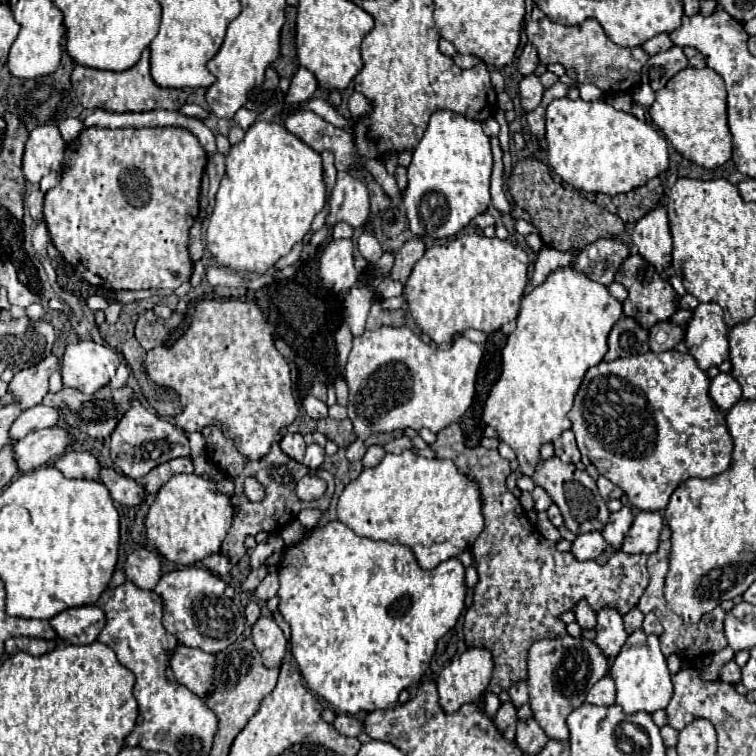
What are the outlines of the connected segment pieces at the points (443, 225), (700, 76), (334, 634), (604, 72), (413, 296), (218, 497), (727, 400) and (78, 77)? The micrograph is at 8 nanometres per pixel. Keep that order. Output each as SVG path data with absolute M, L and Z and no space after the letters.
M435 111L423 139L413 151L413 161L407 171L403 205L409 219L409 231L431 239L443 239L459 233L471 219L487 209L491 201L491 171L491 145L489 137L481 129L481 123L453 111Z
M687 67L687 69L679 71L673 79L667 81L667 85L663 89L659 89L655 93L655 103L649 107L649 115L651 115L653 123L665 133L667 141L685 159L689 159L705 169L715 169L731 159L731 131L727 125L727 91L725 91L725 83L723 83L721 75L715 73L713 69Z
M329 521L325 527L313 527L305 533L303 541L285 547L283 557L281 557L281 565L279 565L279 613L283 615L283 619L289 623L291 627L291 653L299 665L301 675L305 677L309 689L313 693L317 693L319 697L323 697L333 711L337 713L347 713L347 715L361 715L361 713L369 713L375 709L395 709L399 703L399 693L407 687L415 687L425 671L429 669L431 657L435 653L437 641L457 623L465 603L465 567L461 565L459 559L447 559L443 561L439 567L435 567L433 571L425 571L417 565L415 555L411 553L409 547L405 545L395 545L395 543L387 543L387 541L375 541L369 537L361 537L357 533L353 533L347 525L343 525L341 521Z
M533 7L531 21L525 27L529 41L537 47L543 65L559 63L565 67L567 75L579 83L593 83L605 93L629 93L633 85L639 83L641 67L647 63L649 55L641 47L619 47L605 33L599 21L593 17L581 25L561 25L553 23L539 7Z
M465 231L425 251L403 287L403 299L419 329L439 345L449 343L453 335L465 329L493 333L517 319L519 301L527 285L527 267L529 257L517 245Z
M175 475L167 481L145 517L147 541L167 559L179 567L201 563L205 557L219 553L219 547L231 527L233 507L227 495L219 493L209 477L199 475Z
M719 373L711 381L709 395L721 411L729 411L741 399L741 389L737 389L737 381L729 373Z
M146 48L137 65L125 71L101 71L85 65L75 65L71 73L71 87L79 101L83 101L85 109L107 109L115 113L125 111L151 111L157 109L157 97L161 87L153 81L150 73L150 50Z

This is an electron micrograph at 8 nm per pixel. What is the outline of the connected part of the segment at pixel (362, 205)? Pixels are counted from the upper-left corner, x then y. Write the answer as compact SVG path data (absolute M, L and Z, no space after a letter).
M337 173L337 183L329 201L327 223L335 225L335 221L347 221L351 227L359 229L369 219L369 201L365 179L351 177L349 173Z

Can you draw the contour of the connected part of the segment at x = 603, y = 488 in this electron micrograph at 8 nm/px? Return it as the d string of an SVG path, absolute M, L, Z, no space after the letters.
M599 475L599 479L597 479L597 487L599 487L599 495L605 501L609 501L609 499L621 499L623 497L623 491L617 485L613 485L609 479L605 479L603 475Z

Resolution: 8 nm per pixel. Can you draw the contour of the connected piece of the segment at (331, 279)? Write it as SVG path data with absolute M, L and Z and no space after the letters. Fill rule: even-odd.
M331 239L319 259L321 281L327 289L339 293L341 289L353 287L357 281L357 271L353 265L353 241L351 239Z

